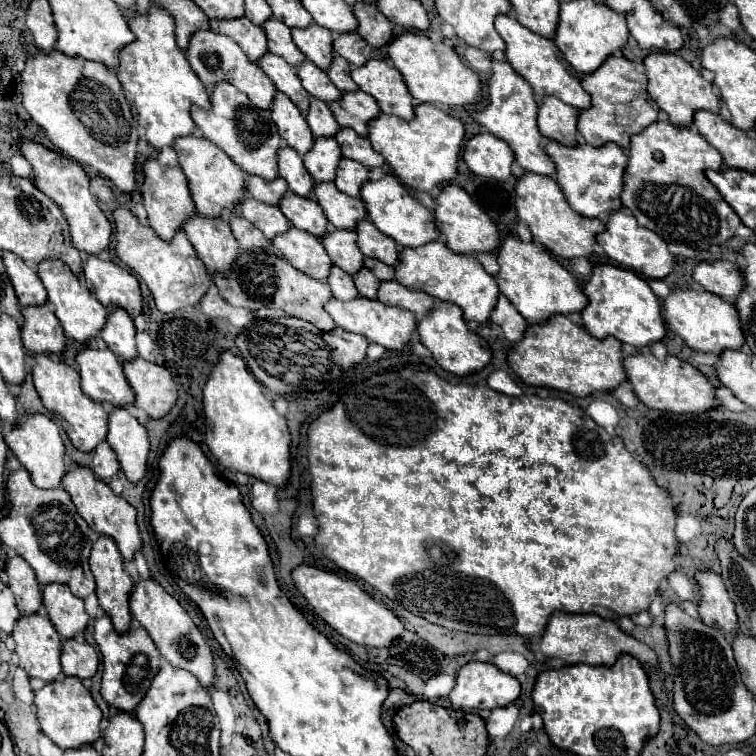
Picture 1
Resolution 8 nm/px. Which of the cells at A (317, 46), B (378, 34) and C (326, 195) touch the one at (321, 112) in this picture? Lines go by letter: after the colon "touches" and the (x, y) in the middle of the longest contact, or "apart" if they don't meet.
A: apart
B: apart
C: apart

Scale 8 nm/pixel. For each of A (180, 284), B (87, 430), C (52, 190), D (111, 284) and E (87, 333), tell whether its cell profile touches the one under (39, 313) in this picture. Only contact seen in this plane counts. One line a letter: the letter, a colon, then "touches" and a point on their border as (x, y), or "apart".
A: apart
B: touches (46, 354)
C: apart
D: apart
E: touches (58, 320)

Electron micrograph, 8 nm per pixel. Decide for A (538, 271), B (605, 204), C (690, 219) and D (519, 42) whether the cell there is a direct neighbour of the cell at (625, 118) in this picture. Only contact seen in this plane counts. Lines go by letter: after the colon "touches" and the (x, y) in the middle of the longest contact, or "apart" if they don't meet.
A: apart
B: touches (603, 144)
C: touches (638, 133)
D: touches (589, 95)

